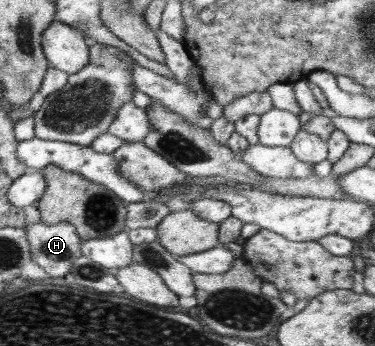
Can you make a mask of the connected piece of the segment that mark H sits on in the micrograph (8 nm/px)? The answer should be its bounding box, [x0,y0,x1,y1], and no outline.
[24,221,82,277]

